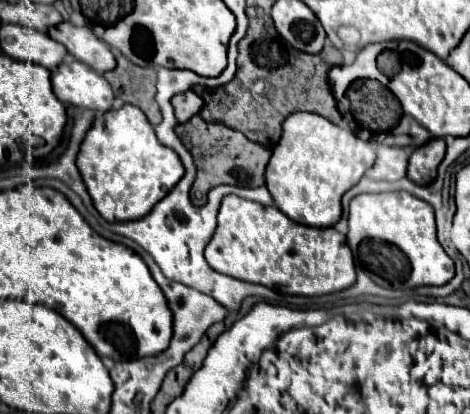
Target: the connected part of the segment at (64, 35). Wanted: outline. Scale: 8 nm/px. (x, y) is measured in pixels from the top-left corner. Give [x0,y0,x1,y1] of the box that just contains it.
[48,21,116,73]

